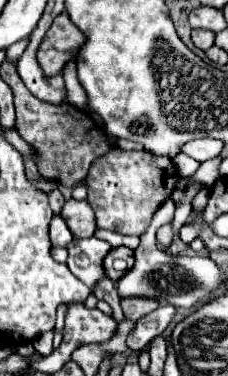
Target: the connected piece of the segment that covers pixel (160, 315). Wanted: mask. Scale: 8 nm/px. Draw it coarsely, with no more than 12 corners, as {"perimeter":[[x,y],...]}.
{"perimeter":[[159,306],[137,322],[127,346],[141,352],[171,324],[175,306]]}

